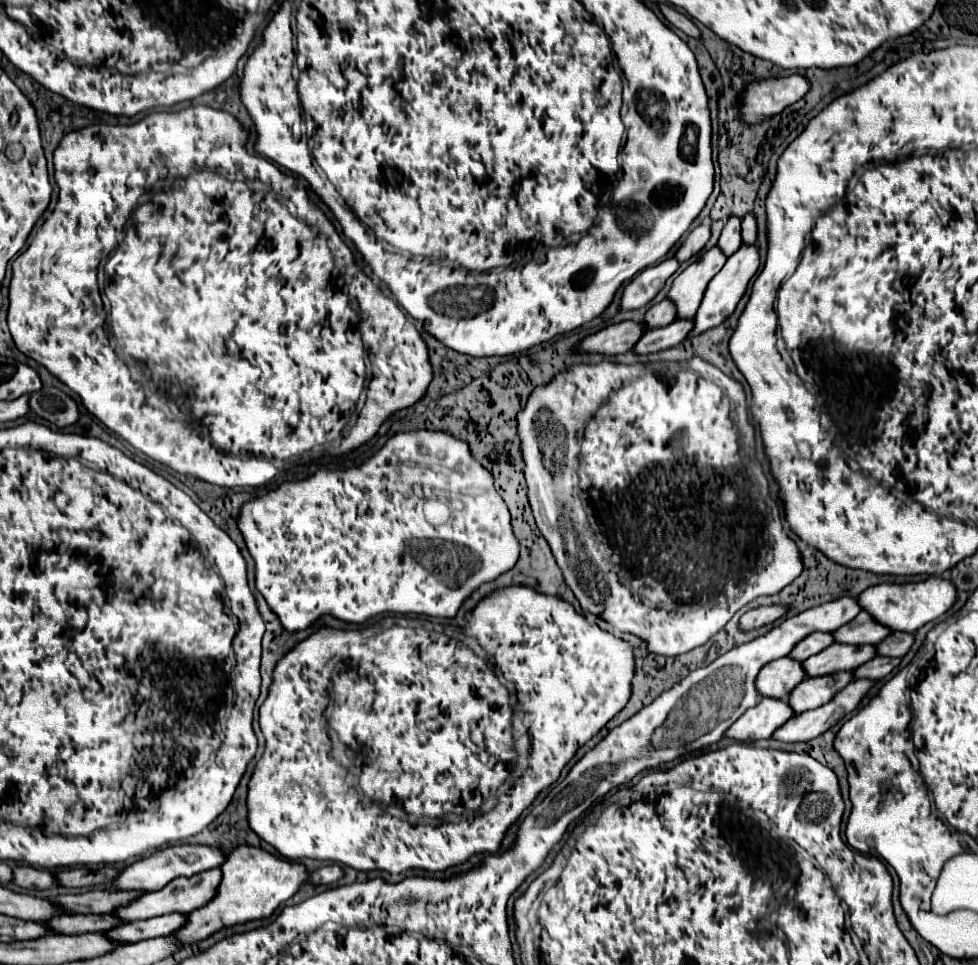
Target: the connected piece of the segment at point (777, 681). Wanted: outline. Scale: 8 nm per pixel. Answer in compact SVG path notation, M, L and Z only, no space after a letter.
M780 658L768 662L764 670L760 670L760 676L756 676L756 690L760 690L762 696L786 700L788 694L806 678L800 662L792 658Z

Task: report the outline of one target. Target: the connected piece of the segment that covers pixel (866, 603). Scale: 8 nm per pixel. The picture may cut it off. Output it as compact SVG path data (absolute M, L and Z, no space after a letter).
M928 578L922 582L910 582L910 584L878 584L864 590L864 594L858 596L860 608L868 612L874 622L886 626L892 632L916 632L926 622L936 620L942 616L956 600L956 590L952 582L942 578Z

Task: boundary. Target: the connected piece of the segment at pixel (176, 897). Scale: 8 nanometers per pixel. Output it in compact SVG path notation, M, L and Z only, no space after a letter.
M212 868L206 872L200 872L192 878L174 878L172 882L168 882L168 886L164 886L162 890L156 892L144 892L140 894L140 898L132 900L128 906L120 906L120 910L114 910L112 914L116 918L120 918L122 922L136 922L136 920L148 920L154 916L164 916L164 914L188 914L190 910L196 910L204 904L208 904L214 894L216 894L216 886L220 882L220 868Z

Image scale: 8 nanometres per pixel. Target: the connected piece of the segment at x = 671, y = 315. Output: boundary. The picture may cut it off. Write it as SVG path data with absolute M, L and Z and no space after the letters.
M662 300L660 304L652 306L646 314L644 314L644 326L648 330L660 328L660 326L668 326L672 320L676 320L676 308L670 300Z

